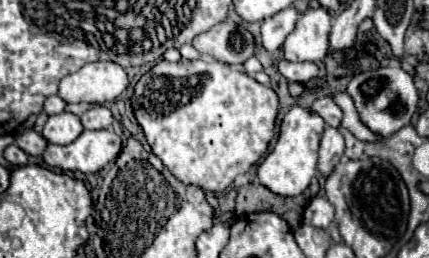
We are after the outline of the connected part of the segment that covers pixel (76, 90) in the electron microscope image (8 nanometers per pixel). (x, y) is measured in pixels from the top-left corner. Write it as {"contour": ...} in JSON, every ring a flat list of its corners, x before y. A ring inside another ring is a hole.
{"contour":[[110,61,86,63,76,73,60,81,58,97,66,103,94,103,110,105,128,87,128,75,120,65]]}

